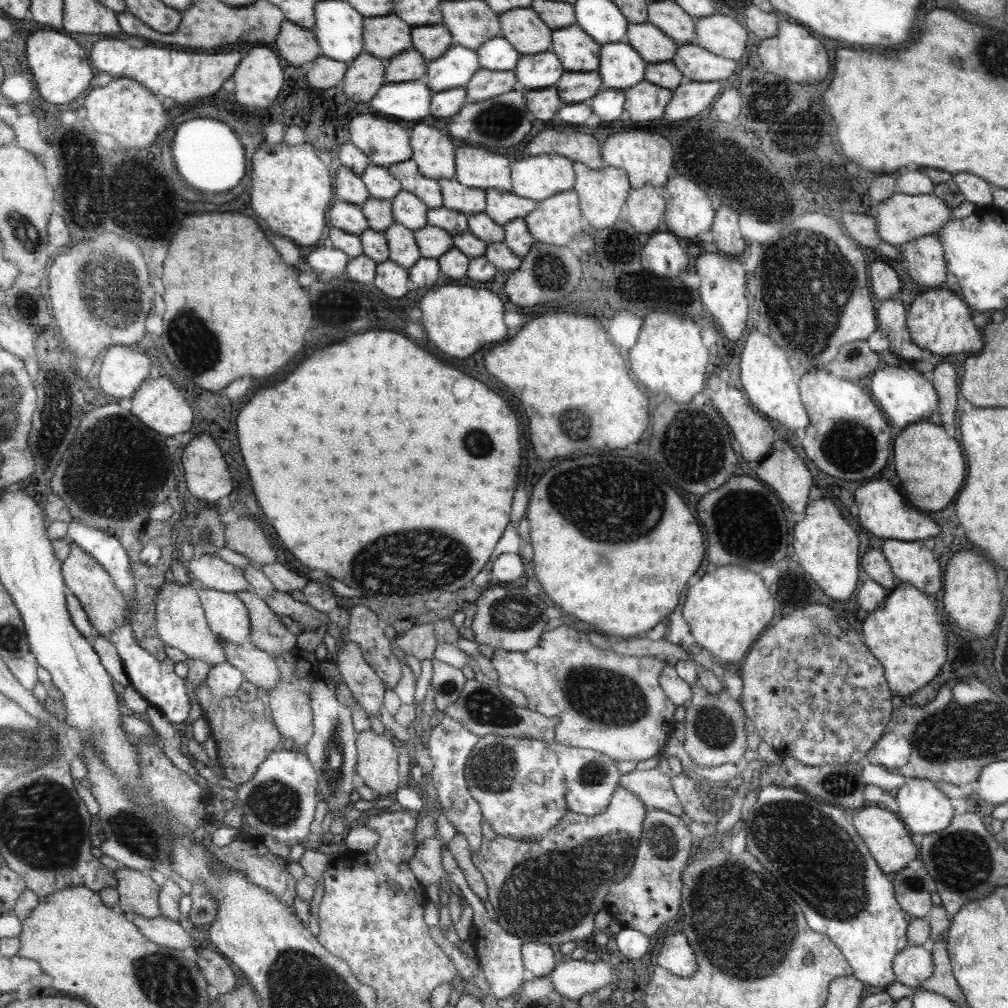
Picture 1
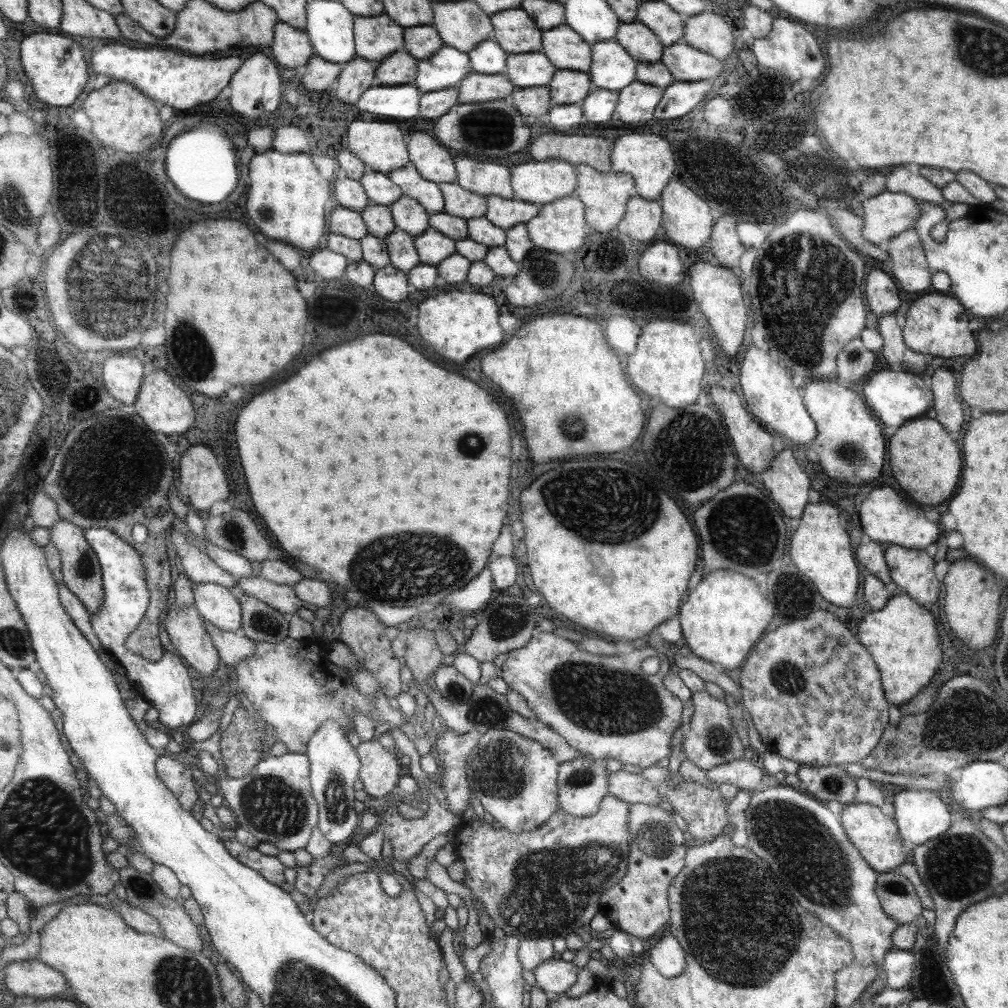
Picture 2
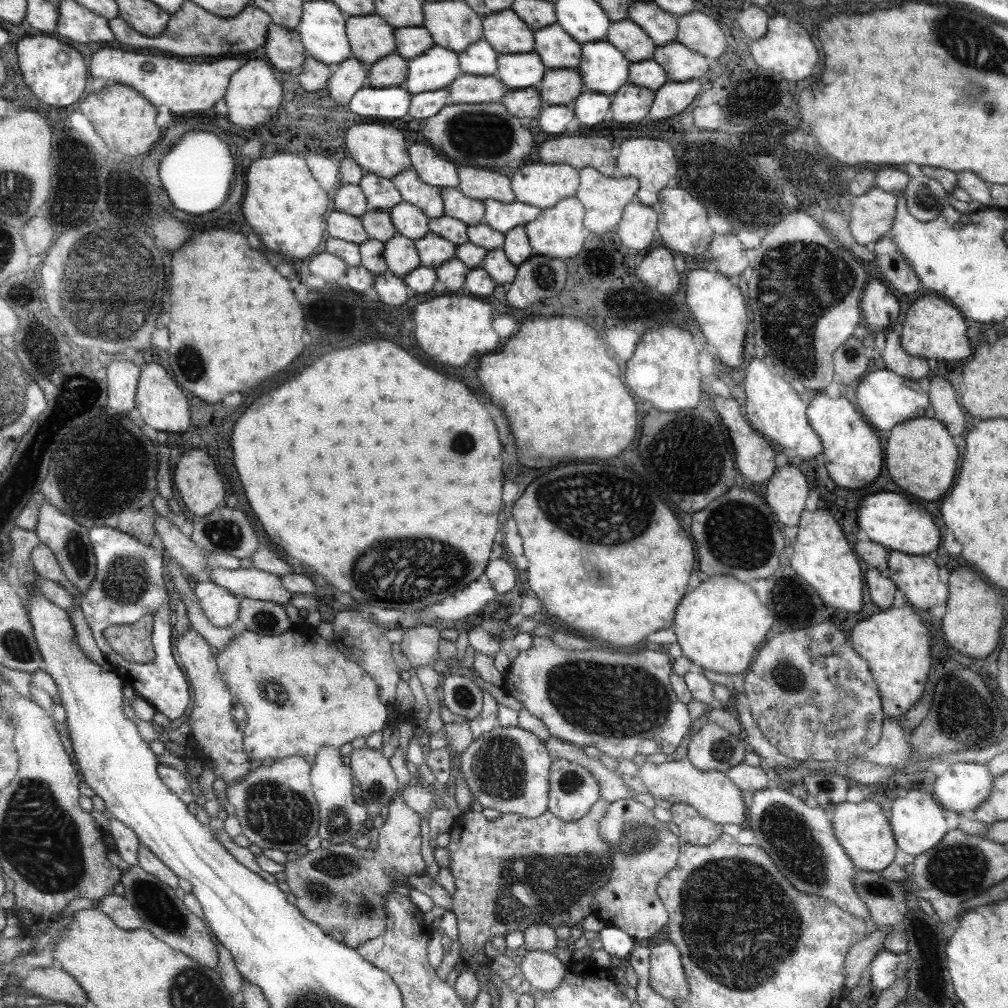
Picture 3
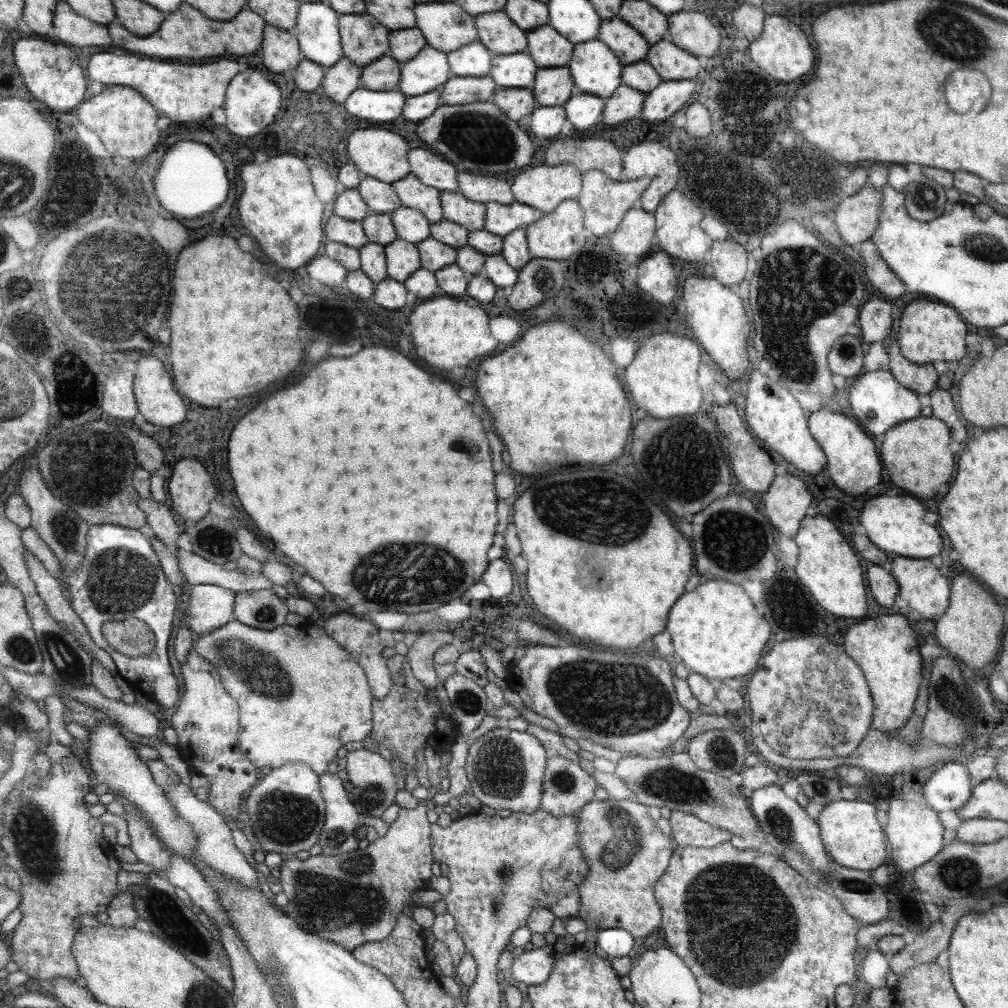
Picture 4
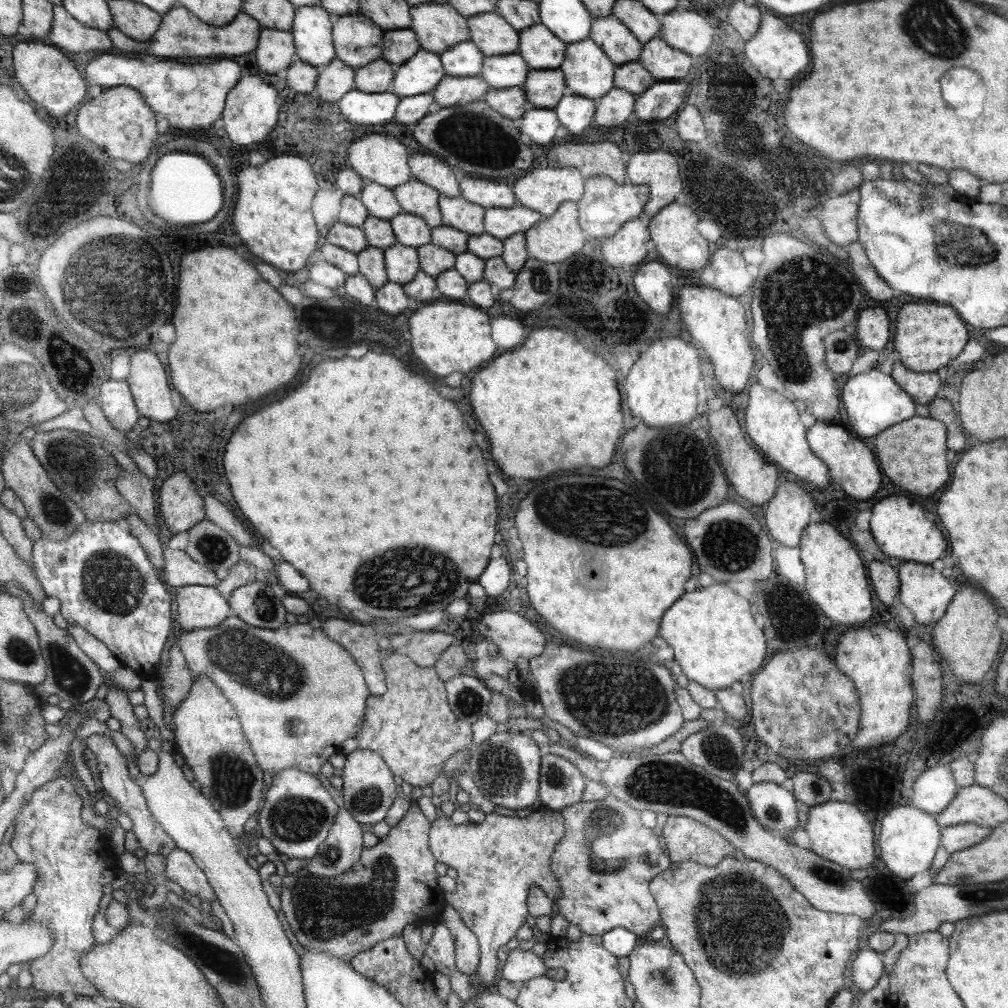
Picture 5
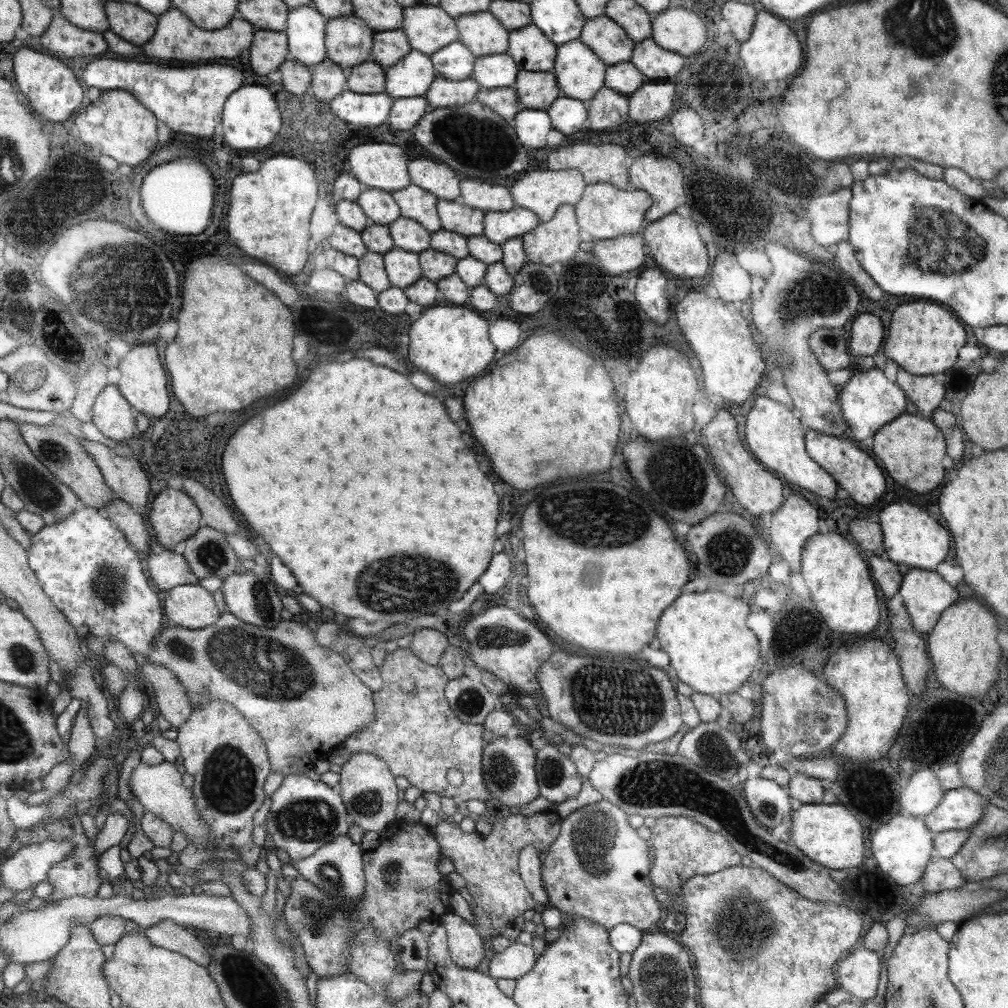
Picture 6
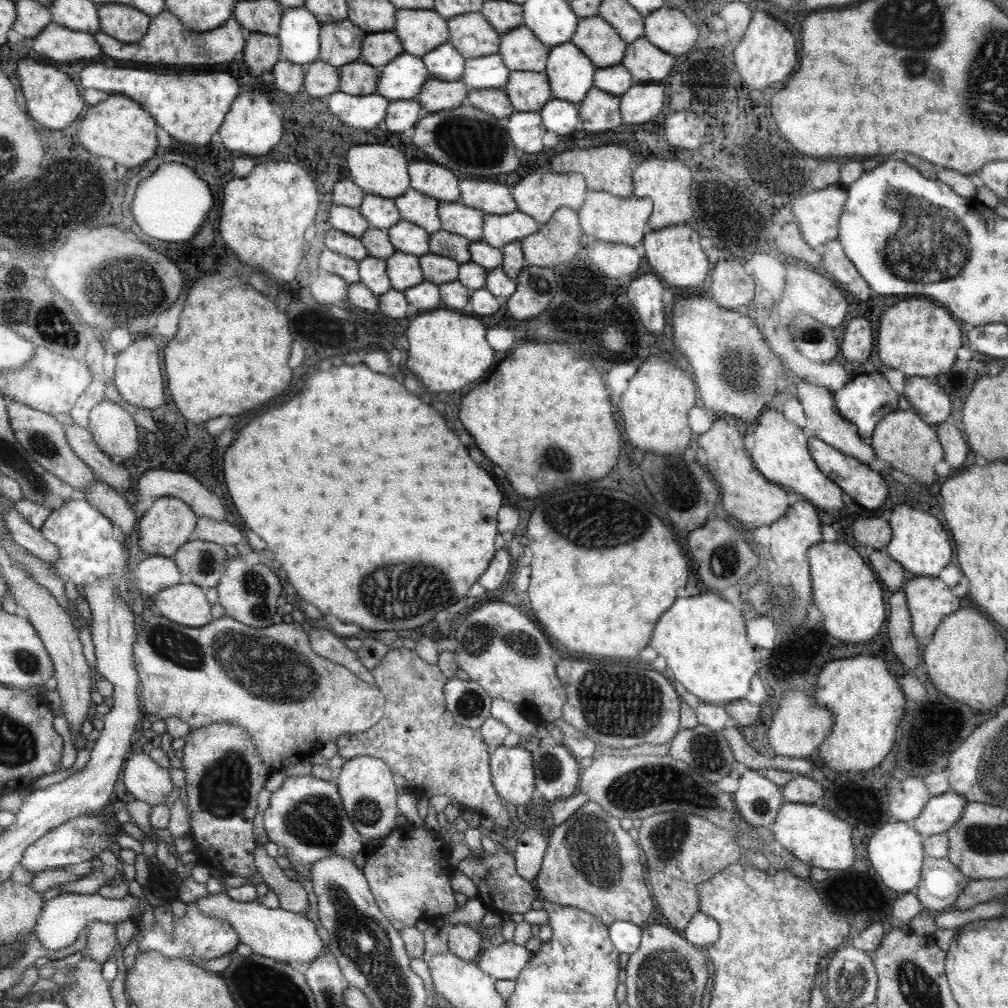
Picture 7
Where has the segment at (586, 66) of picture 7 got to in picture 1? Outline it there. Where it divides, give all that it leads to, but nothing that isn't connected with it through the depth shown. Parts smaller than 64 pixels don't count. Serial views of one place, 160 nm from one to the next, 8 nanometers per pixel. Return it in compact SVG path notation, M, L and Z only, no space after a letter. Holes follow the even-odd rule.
M607 43L601 46L601 62L598 64L602 77L601 89L625 90L641 83L645 78L647 62L631 45Z

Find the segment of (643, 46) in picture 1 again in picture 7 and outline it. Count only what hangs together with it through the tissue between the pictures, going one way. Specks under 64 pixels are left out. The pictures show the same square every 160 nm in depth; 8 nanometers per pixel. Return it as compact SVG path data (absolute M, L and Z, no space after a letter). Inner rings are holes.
M599 15L579 18L577 30L569 41L578 45L597 68L621 63L627 45L618 31Z

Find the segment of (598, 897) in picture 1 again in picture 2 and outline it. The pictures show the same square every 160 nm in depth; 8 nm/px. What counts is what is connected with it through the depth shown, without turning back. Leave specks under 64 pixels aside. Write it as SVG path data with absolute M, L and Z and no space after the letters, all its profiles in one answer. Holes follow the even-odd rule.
M613 795L602 800L593 816L579 818L558 809L540 827L529 832L515 833L503 827L493 829L488 819L479 821L469 815L456 826L451 846L455 846L457 860L464 864L466 875L462 883L469 887L476 910L476 902L480 900L483 912L496 928L517 941L527 938L553 940L564 938L577 928L587 928L593 916L602 912L602 894L626 874L630 854L629 816L629 804Z

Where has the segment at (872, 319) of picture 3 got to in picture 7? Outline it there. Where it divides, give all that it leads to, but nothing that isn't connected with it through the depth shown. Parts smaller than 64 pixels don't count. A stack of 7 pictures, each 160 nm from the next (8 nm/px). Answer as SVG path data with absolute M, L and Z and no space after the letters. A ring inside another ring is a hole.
M853 318L845 325L842 334L842 355L845 360L857 364L859 360L867 360L873 348L873 334L869 320Z

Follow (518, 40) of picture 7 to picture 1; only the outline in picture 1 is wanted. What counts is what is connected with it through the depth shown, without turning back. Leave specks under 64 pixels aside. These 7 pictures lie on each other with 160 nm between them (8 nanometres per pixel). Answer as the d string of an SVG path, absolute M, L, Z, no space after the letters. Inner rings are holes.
M578 24L553 30L551 38L553 46L550 51L559 58L559 62L565 71L593 72L598 69L598 64L601 62L601 45L586 32L583 32L583 29Z

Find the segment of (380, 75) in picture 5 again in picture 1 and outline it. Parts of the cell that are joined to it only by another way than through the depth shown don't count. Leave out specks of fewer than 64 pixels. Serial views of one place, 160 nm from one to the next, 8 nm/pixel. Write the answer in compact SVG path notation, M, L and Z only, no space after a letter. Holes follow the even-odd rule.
M409 48L389 59L386 66L386 79L388 83L404 83L422 80L426 74L427 60L422 53Z

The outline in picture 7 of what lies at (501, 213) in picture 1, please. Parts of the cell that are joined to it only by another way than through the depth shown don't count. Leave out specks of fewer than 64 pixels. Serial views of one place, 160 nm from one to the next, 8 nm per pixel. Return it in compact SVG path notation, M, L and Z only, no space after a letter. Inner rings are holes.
M518 210L500 216L485 214L482 220L482 240L501 250L510 242L533 235L540 226L537 221L527 216L527 213Z

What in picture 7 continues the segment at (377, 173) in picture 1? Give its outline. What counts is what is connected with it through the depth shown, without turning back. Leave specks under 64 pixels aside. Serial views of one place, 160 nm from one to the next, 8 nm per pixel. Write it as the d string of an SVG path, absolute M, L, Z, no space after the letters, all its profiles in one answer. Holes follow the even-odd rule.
M364 194L357 209L373 229L383 230L400 220L393 199L387 197Z

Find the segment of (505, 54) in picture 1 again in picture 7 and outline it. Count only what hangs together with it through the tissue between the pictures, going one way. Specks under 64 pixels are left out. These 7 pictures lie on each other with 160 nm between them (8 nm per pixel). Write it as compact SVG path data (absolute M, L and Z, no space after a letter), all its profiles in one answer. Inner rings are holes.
M449 42L427 52L422 56L422 61L430 71L431 78L442 81L461 80L466 64L466 58Z

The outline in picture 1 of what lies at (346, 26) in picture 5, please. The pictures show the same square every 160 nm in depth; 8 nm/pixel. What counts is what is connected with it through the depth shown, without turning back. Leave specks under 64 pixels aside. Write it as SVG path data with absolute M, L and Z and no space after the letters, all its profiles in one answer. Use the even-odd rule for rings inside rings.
M393 13L385 16L364 17L362 40L365 50L380 59L390 59L411 48L411 29Z

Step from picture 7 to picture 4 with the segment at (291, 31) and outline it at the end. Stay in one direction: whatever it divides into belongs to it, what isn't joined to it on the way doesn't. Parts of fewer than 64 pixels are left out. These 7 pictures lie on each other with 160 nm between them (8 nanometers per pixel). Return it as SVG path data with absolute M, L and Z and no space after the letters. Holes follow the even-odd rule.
M325 1L304 2L298 8L298 18L291 30L298 39L303 58L324 68L341 59L337 14Z

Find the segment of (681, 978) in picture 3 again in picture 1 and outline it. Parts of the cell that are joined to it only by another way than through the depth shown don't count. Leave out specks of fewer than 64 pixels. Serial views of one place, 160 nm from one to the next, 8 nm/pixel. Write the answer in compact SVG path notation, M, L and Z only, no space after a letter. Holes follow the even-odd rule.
M673 934L673 936L667 936L667 948L663 950L661 946L661 952L657 956L657 965L667 969L667 972L671 972L672 975L687 978L694 974L698 970L698 961L694 955L694 949L690 947L689 941L683 936L683 934Z

